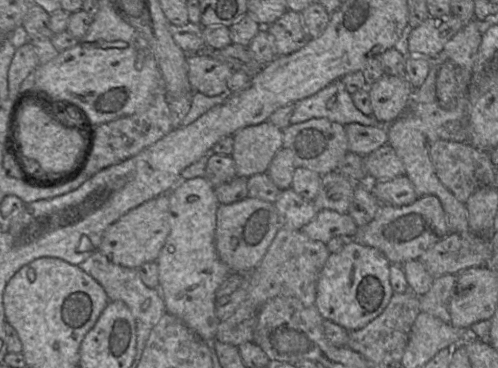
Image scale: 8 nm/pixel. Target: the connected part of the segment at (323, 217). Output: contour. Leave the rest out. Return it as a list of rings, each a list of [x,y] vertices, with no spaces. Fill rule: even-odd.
[[[320,210],[301,230],[311,239],[324,244],[336,236],[355,240],[358,226],[348,213]]]

